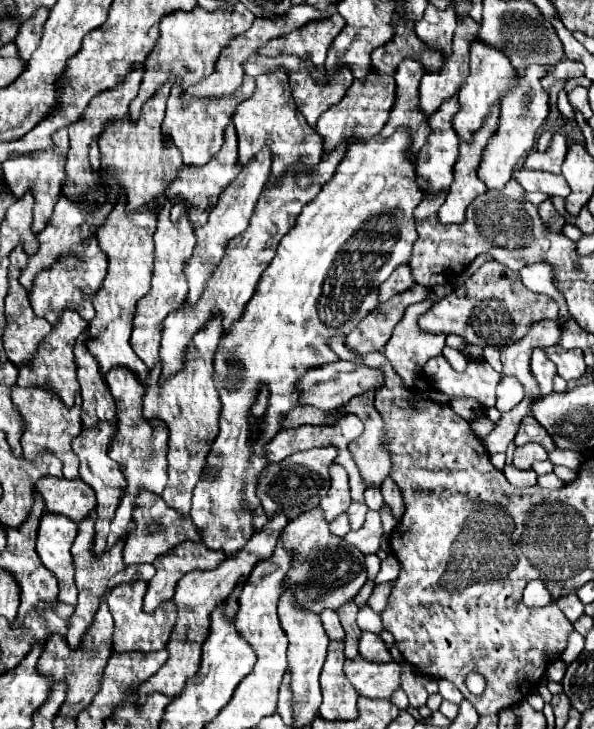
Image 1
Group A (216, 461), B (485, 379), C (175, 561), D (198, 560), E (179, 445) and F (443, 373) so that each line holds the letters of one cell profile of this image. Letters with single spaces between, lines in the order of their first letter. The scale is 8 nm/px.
A
B F
C D
E

